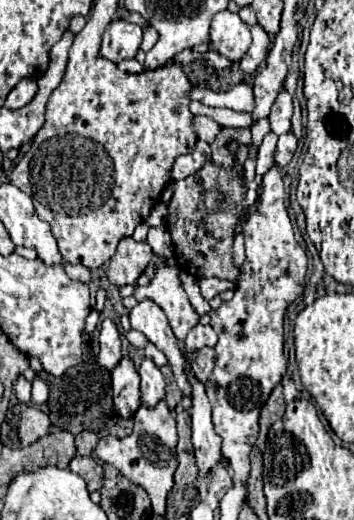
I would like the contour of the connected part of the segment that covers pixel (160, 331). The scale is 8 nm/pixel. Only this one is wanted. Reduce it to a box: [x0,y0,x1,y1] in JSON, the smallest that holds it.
[130,298,190,396]

